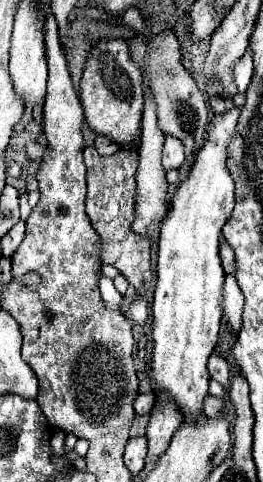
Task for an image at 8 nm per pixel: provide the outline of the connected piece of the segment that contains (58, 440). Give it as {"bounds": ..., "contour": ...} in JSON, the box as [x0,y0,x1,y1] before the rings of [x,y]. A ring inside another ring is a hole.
{"bounds":[51,431,65,456],"contour":[[[55,431],[51,436],[51,449],[57,456],[62,456],[64,454],[64,438],[65,433],[62,431]]]}

